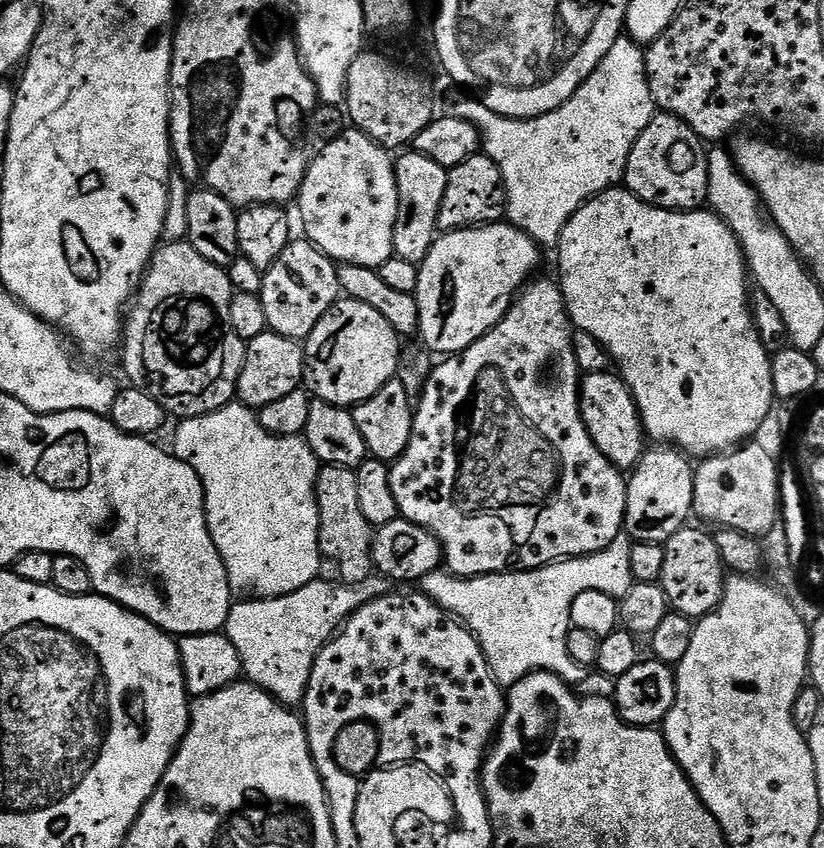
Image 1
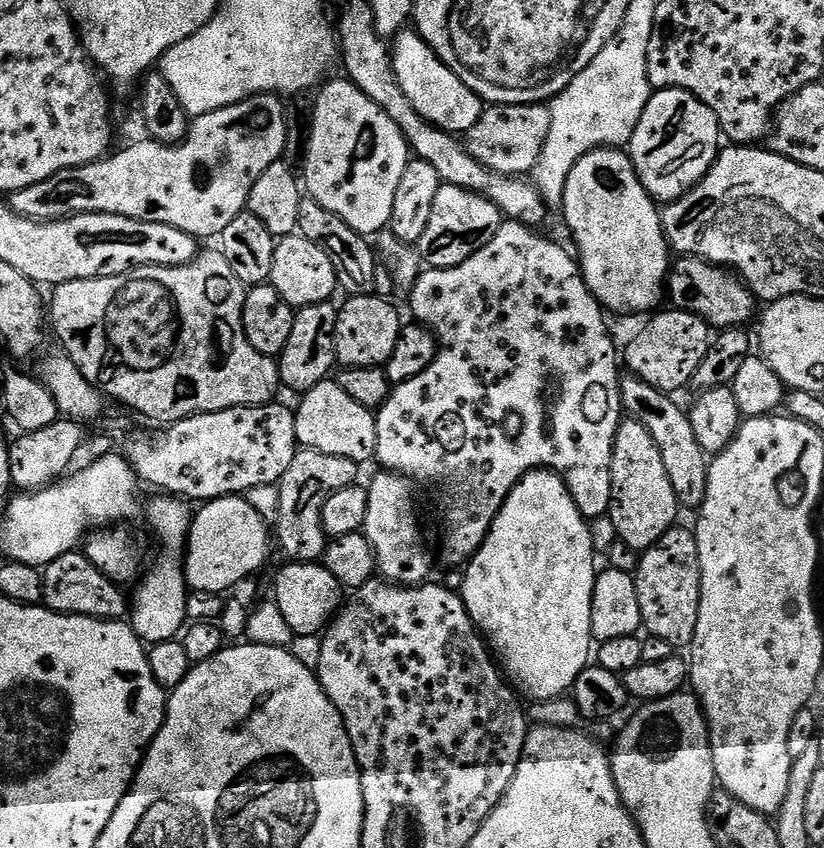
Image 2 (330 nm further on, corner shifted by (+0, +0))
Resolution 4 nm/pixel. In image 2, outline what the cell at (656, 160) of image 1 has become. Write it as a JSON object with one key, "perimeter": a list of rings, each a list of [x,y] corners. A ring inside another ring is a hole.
{"perimeter":[[[662,88],[653,91],[646,110],[642,110],[626,151],[653,200],[671,202],[685,196],[710,171],[722,148],[720,140],[720,123],[710,106],[681,88]]]}

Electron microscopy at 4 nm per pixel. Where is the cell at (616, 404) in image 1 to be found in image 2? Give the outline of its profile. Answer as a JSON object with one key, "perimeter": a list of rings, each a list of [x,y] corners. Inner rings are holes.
{"perimeter":[[[631,418],[621,419],[614,438],[614,454],[612,455],[612,507],[610,515],[619,543],[637,550],[654,546],[662,534],[666,534],[677,523],[678,505],[674,486],[670,486],[670,477],[666,474],[666,466],[662,463],[662,454],[658,454],[658,446],[654,446],[654,438],[650,438],[650,430]]]}

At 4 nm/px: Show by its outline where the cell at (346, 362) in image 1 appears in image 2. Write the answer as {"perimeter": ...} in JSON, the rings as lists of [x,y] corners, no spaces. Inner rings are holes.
{"perimeter":[[[375,294],[370,296],[354,296],[345,299],[345,304],[339,305],[338,311],[336,313],[336,359],[339,361],[344,368],[378,368],[387,365],[390,354],[394,354],[394,346],[398,346],[398,334],[402,327],[402,319],[400,320],[400,312],[391,303],[391,299],[385,298],[383,296],[377,296]]]}

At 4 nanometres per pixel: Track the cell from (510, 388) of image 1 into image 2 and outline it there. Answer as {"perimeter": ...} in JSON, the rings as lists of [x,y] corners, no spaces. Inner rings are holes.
{"perimeter":[[[521,222],[501,223],[498,234],[494,234],[494,238],[490,238],[490,242],[482,246],[482,250],[478,250],[478,254],[474,254],[466,262],[453,268],[428,268],[421,271],[412,291],[410,303],[412,312],[416,315],[413,317],[436,338],[438,345],[436,356],[430,362],[430,366],[422,370],[422,374],[395,385],[389,391],[388,401],[376,412],[378,446],[375,463],[380,464],[381,469],[398,472],[417,485],[425,484],[426,487],[436,491],[436,504],[444,511],[444,560],[452,568],[459,569],[475,556],[487,538],[494,518],[498,518],[506,498],[527,472],[533,470],[557,472],[570,490],[578,510],[589,522],[597,520],[599,516],[609,515],[612,507],[612,455],[614,438],[622,419],[620,406],[622,368],[618,363],[618,344],[616,348],[611,334],[608,333],[608,324],[604,321],[605,309],[601,308],[592,291],[586,286],[584,275],[581,274],[579,263],[574,259],[573,253],[569,249],[568,253],[562,245],[539,236],[538,232]]]}

